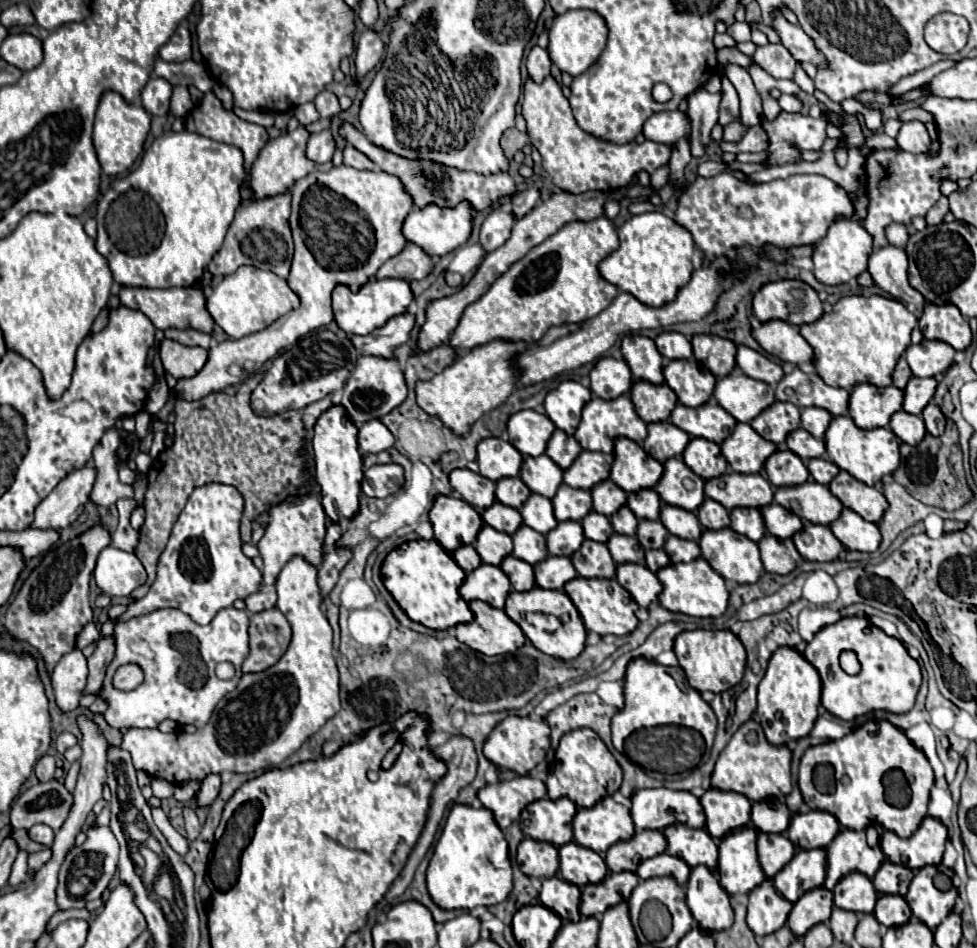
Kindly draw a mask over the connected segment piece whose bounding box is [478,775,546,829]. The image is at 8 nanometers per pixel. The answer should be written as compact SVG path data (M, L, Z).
M530 775L500 781L496 785L486 785L478 791L478 799L486 809L492 811L494 821L500 829L506 829L517 821L528 803L544 797L546 785Z

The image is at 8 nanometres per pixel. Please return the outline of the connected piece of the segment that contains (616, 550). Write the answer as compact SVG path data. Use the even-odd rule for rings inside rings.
M614 533L608 539L606 547L616 563L642 563L644 561L644 549L640 547L640 543L636 543L636 537Z

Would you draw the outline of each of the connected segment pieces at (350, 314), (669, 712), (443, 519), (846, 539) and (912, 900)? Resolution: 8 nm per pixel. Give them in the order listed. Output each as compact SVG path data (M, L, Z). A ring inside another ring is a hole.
M370 279L356 293L348 285L338 285L332 291L332 309L342 331L348 335L368 335L370 331L382 327L390 317L404 313L412 299L410 285L404 279Z
M644 657L632 659L624 675L624 707L612 717L612 743L622 753L624 739L642 727L656 725L684 725L702 733L708 749L712 747L716 733L716 715L712 707L700 697L700 693L688 687L682 667L666 667Z
M436 495L434 505L430 509L430 523L434 527L436 541L446 551L454 551L460 545L474 543L482 527L482 517L464 499Z
M844 509L840 513L840 517L830 525L832 533L840 539L840 543L844 543L846 549L854 549L854 551L866 551L872 553L878 549L880 545L880 531L876 523L870 523L866 519L862 519L856 511L852 509Z
M932 865L918 869L906 893L906 901L912 913L922 923L926 923L932 931L946 919L946 915L952 911L954 901L958 897L956 889L948 889L948 891L936 889L932 883L934 873L936 873L936 867Z

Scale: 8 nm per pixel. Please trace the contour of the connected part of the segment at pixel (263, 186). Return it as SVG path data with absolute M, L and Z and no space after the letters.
M304 125L298 129L284 133L276 139L270 139L268 145L260 151L256 163L252 165L252 191L256 197L268 197L268 195L278 195L292 187L298 179L308 175L310 171L316 169L316 163L306 157L306 143L308 143L310 133L306 131Z

